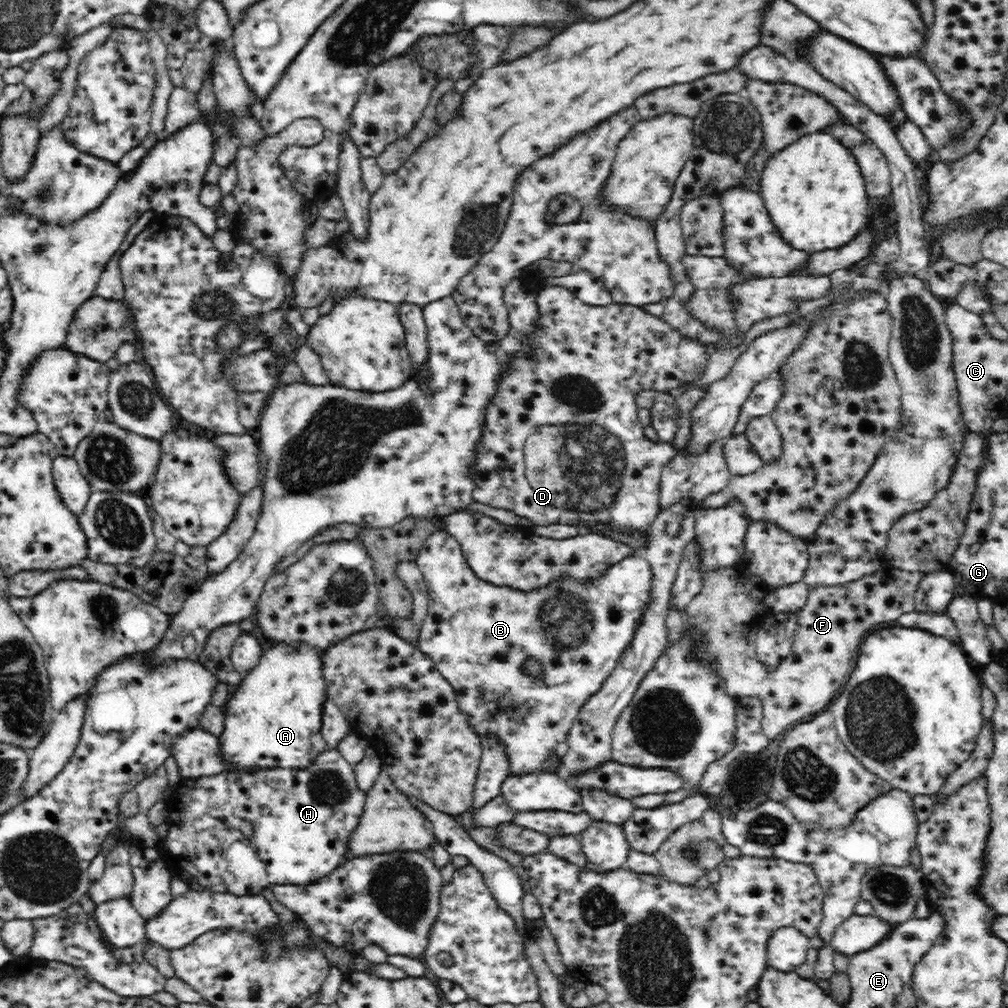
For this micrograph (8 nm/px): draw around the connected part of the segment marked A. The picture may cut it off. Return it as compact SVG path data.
M275 644L270 648L263 651L258 664L254 666L253 670L250 670L247 674L243 676L243 682L234 686L231 693L224 706L224 713L226 713L225 718L225 728L222 730L222 735L218 737L220 743L222 743L222 753L228 761L232 763L238 763L238 770L248 770L252 767L262 767L262 768L287 768L288 770L306 770L306 768L312 766L316 758L322 754L322 752L329 750L329 744L326 743L326 739L321 733L321 708L323 705L323 700L328 697L326 690L326 681L322 677L322 667L321 667L321 656L322 651L317 648L312 648L307 644Z

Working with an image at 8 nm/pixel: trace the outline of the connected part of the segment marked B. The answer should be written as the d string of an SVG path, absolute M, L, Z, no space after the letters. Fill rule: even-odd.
M442 528L431 533L415 562L423 573L430 598L428 615L420 628L418 646L434 661L437 670L454 687L458 704L470 717L474 731L480 736L487 732L501 736L510 755L510 773L545 771L550 752L554 752L556 746L564 744L580 708L590 696L600 690L602 682L615 670L622 651L632 640L638 618L644 616L642 612L648 606L652 584L652 572L648 562L640 556L634 556L624 559L621 564L610 566L604 570L602 576L591 581L577 580L572 576L558 576L550 584L522 591L491 584L479 578L469 566L459 542ZM557 590L570 590L588 600L590 610L594 614L594 630L588 642L578 650L556 652L550 656L548 652L552 650L548 650L548 646L544 644L536 614L540 604ZM528 656L542 662L546 672L544 679L534 680L520 673L523 660Z

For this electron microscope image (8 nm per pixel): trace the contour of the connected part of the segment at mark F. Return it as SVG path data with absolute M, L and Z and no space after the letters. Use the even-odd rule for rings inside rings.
M742 566L702 577L702 590L688 606L684 619L685 622L697 625L701 629L701 640L705 640L705 643L701 644L698 652L704 656L708 655L710 663L719 670L729 695L738 699L752 696L762 700L764 709L761 732L772 743L773 739L785 734L784 732L792 729L794 724L798 724L798 720L806 720L808 716L819 714L820 710L824 710L832 702L834 694L840 690L842 684L846 685L846 680L851 674L850 662L856 660L858 650L854 648L860 646L858 640L863 641L874 630L894 624L902 614L915 611L917 588L924 575L888 566L884 573L876 572L844 587L814 588L810 592L808 603L800 610L800 626L793 639L792 654L786 655L774 670L771 670L770 665L758 660L755 640L767 615L763 601L766 594L774 594L776 588L765 586L763 579L752 574L751 569Z

